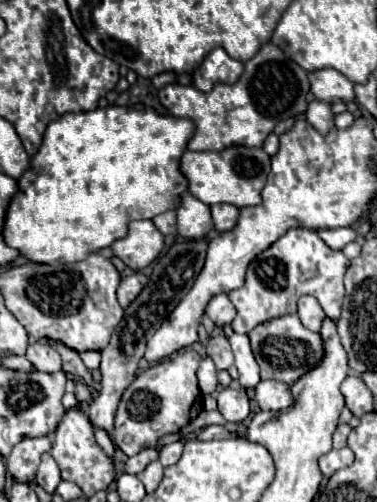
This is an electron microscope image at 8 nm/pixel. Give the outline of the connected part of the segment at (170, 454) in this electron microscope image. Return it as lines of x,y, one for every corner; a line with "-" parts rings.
173,442
173,444
165,444
161,450
159,450
159,462
163,466
171,466
171,464
177,464
177,460
181,458
181,452
183,452
183,442

